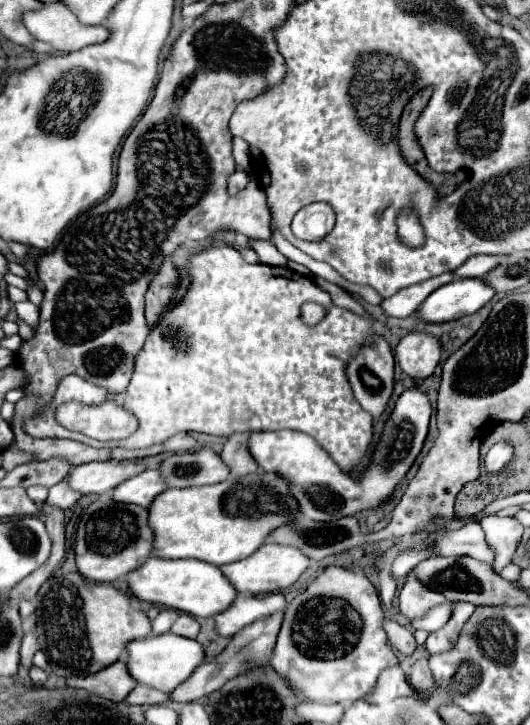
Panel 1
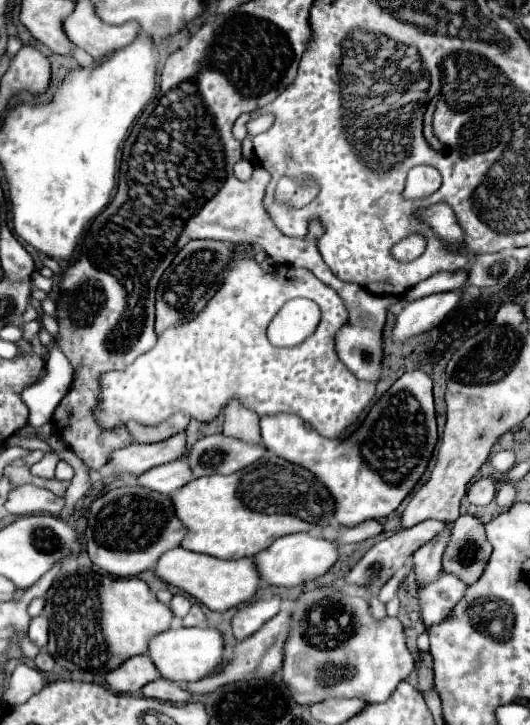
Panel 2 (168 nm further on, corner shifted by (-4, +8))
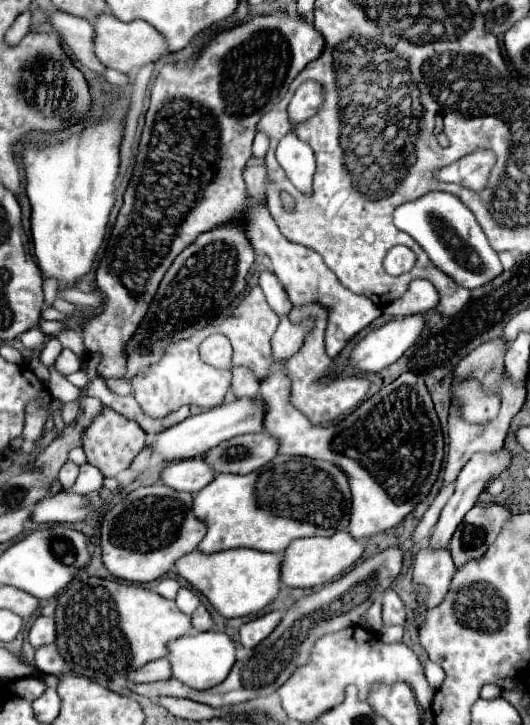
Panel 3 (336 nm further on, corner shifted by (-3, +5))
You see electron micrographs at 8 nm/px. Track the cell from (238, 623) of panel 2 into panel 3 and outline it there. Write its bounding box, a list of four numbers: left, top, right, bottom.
[239,610,283,648]

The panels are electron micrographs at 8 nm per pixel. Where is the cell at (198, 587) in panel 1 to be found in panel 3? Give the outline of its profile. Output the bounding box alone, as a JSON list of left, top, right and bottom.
[175,548,283,618]

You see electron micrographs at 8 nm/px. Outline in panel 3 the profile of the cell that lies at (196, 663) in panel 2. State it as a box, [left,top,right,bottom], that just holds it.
[169,632,235,690]

